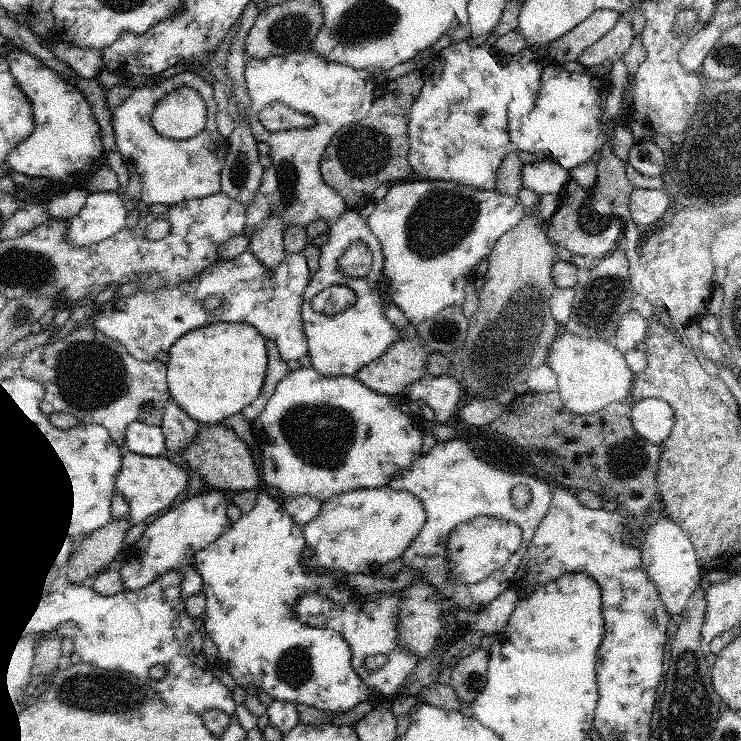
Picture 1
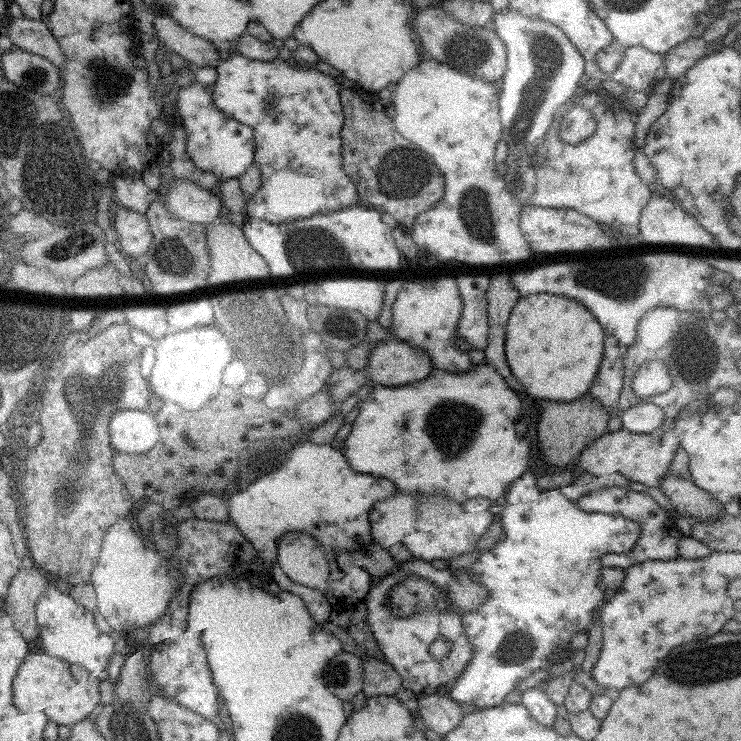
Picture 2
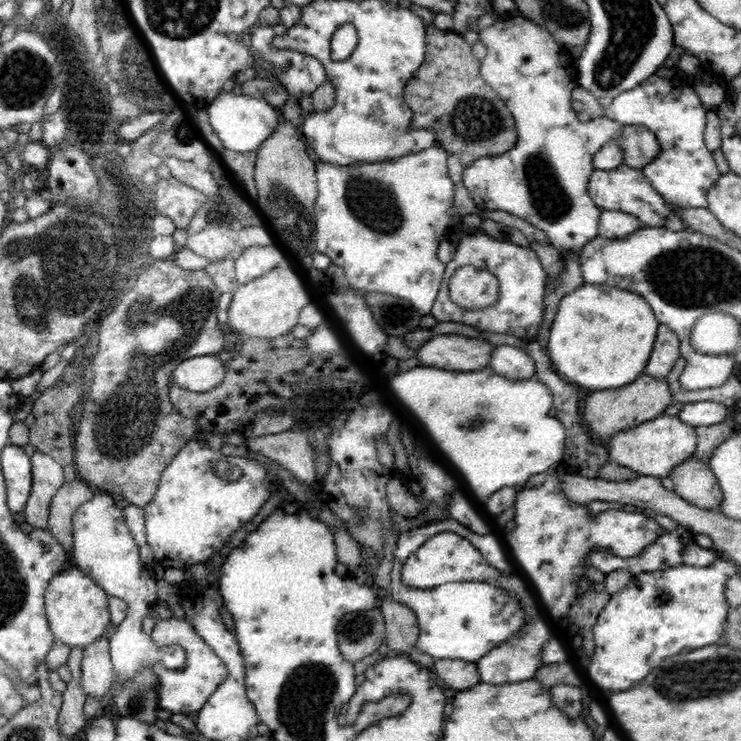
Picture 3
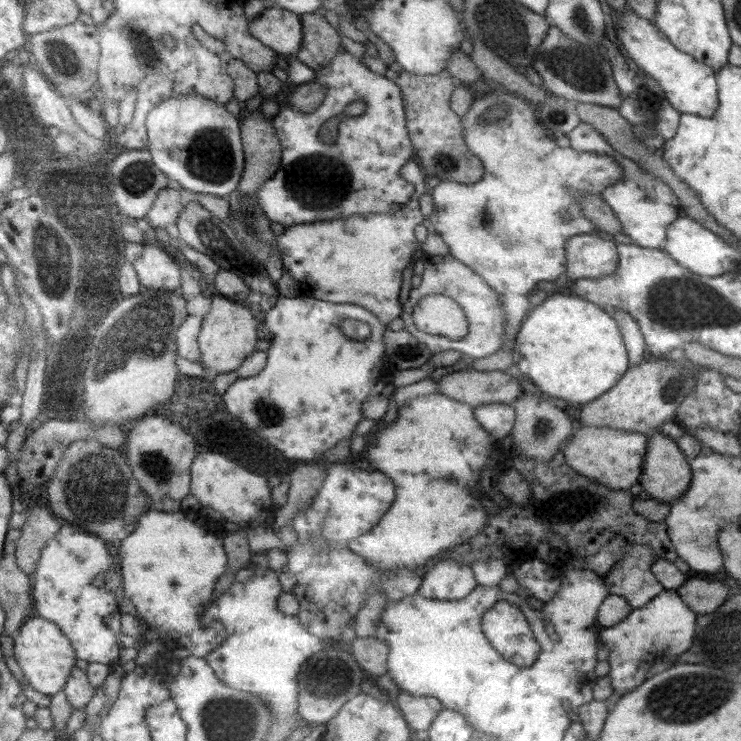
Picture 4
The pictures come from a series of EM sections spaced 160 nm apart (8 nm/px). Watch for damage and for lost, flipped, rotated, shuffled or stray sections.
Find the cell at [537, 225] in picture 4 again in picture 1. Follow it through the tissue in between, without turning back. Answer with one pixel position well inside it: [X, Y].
[333, 94]

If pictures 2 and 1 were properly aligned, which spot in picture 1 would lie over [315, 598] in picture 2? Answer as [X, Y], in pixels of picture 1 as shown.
[493, 603]

